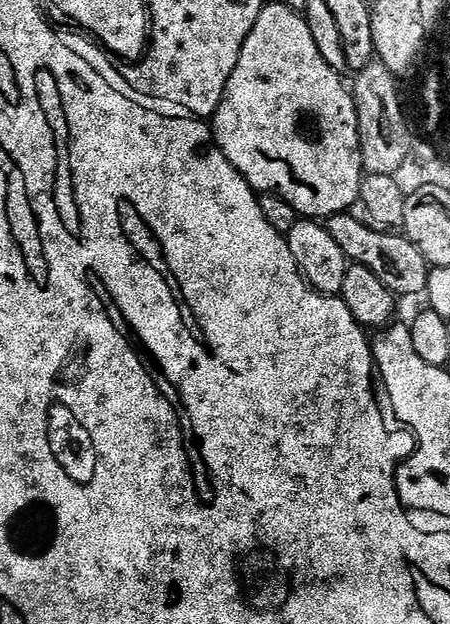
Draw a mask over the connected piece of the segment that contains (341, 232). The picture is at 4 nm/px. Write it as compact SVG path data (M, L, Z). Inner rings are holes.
M353 212L337 213L325 218L324 224L328 235L336 239L340 251L344 251L347 262L363 265L384 283L384 287L391 289L399 298L414 297L425 294L431 265L420 255L420 251L400 233L381 233L373 225L367 223L361 216L353 217Z

